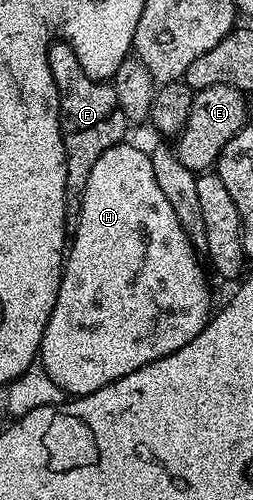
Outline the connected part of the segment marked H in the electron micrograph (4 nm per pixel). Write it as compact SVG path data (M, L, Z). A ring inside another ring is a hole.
M121 141L121 142L119 142L119 143L117 143L117 144L116 144L116 146L115 146L115 147L111 147L111 148L110 148L110 149L106 149L106 153L102 153L102 157L98 157L98 162L97 162L97 163L96 163L96 164L94 164L94 169L90 169L90 177L89 177L89 178L88 178L88 179L87 179L87 181L86 181L86 189L85 189L85 190L84 190L84 195L83 195L83 197L81 197L81 199L80 199L80 209L79 209L79 213L80 213L80 220L79 220L79 221L78 221L78 222L77 222L77 223L76 223L76 224L74 224L74 231L76 231L76 236L74 236L74 237L73 237L73 239L72 239L72 236L71 236L71 239L70 239L70 246L69 246L69 247L68 247L68 248L67 248L67 251L66 251L66 258L65 258L65 261L64 261L64 272L63 272L63 273L62 273L62 277L61 277L61 278L60 278L60 288L59 288L59 289L58 289L58 301L54 301L54 309L53 309L53 310L52 310L52 312L51 312L51 313L50 313L50 321L46 321L46 333L42 333L42 341L41 341L41 342L40 342L40 353L39 353L39 356L38 356L38 363L39 363L39 364L40 364L40 365L41 365L41 366L43 366L43 367L44 367L44 369L45 369L45 371L46 371L46 373L48 373L48 374L49 374L49 375L50 375L50 377L51 377L51 378L52 378L52 379L53 379L53 381L54 381L54 384L55 384L55 385L58 385L58 386L60 386L60 387L61 387L61 389L62 389L62 390L63 390L63 391L64 391L64 393L65 393L65 396L68 396L68 397L79 397L79 396L82 396L82 395L89 395L89 394L90 394L90 393L94 393L94 392L95 392L95 391L97 391L97 390L98 390L98 389L102 389L102 388L103 388L103 387L105 387L105 386L106 386L106 385L110 385L110 384L111 384L111 383L113 383L113 382L114 382L114 381L118 381L118 380L119 380L119 379L121 379L121 378L122 378L122 377L126 377L126 373L134 373L134 372L135 372L135 371L137 371L137 370L138 370L138 369L142 369L142 365L146 365L146 364L147 364L147 363L149 363L149 362L150 362L150 361L158 361L158 360L159 360L159 359L161 359L161 358L162 358L162 357L166 357L166 356L167 356L167 355L169 355L169 354L170 354L170 353L174 353L174 352L175 352L175 351L177 351L177 350L178 350L178 349L182 349L182 345L186 345L186 344L187 344L187 343L189 343L189 342L190 342L190 341L194 341L194 337L198 337L198 333L199 333L199 332L200 332L200 330L201 330L201 329L202 329L202 328L203 328L203 327L205 327L205 325L207 325L207 324L208 324L208 321L209 321L209 318L210 318L210 310L209 310L209 311L208 311L208 279L207 279L207 277L206 277L206 276L204 276L204 267L205 267L205 264L204 264L204 263L203 263L203 262L202 262L202 259L201 259L201 263L202 263L202 264L200 264L200 259L199 259L199 257L198 257L198 256L196 256L196 255L199 255L199 254L198 254L198 248L196 248L196 246L195 246L195 245L193 245L193 243L192 243L192 242L191 242L191 241L190 241L190 237L189 237L189 236L188 236L188 234L187 234L187 233L186 233L186 229L182 229L182 221L178 221L178 216L177 216L177 215L175 215L175 213L174 213L174 209L173 209L173 208L172 208L172 207L171 207L171 206L170 206L170 201L166 201L166 197L165 197L165 195L164 195L164 194L162 194L162 188L160 188L160 187L159 187L159 186L158 186L158 181L154 181L154 165L153 165L153 164L152 164L152 157L151 157L151 154L149 154L149 152L148 152L148 151L147 151L147 150L145 150L145 151L139 151L139 149L138 149L138 148L136 148L136 147L131 147L131 145L130 145L130 144L128 144L128 141Z

